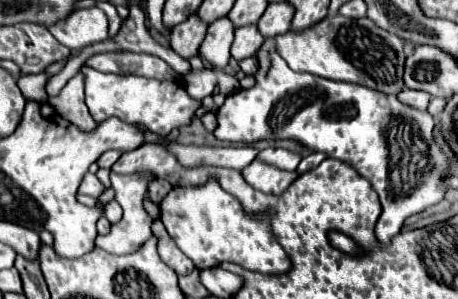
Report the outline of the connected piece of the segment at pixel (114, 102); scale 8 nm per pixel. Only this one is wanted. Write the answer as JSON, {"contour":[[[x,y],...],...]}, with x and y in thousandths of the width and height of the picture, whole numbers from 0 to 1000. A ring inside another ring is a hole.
{"contour":[[[188,217],[179,224],[179,244],[188,251],[188,351],[210,411],[223,411],[236,391],[258,391],[271,411],[310,418],[341,452],[367,452],[376,431],[415,418],[428,365],[441,351],[406,311],[397,271],[345,271],[301,251],[223,244]]]}

